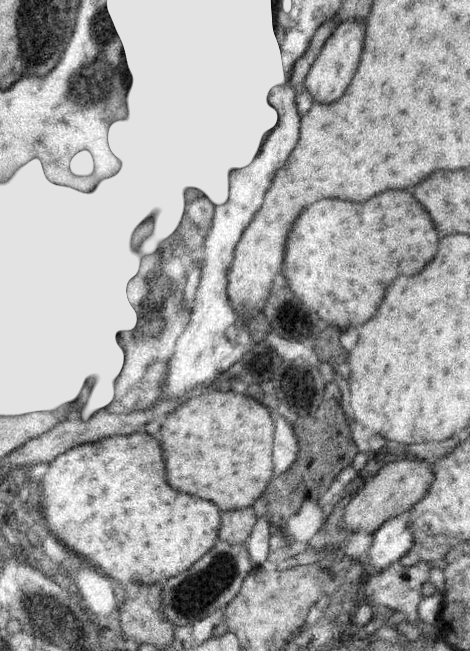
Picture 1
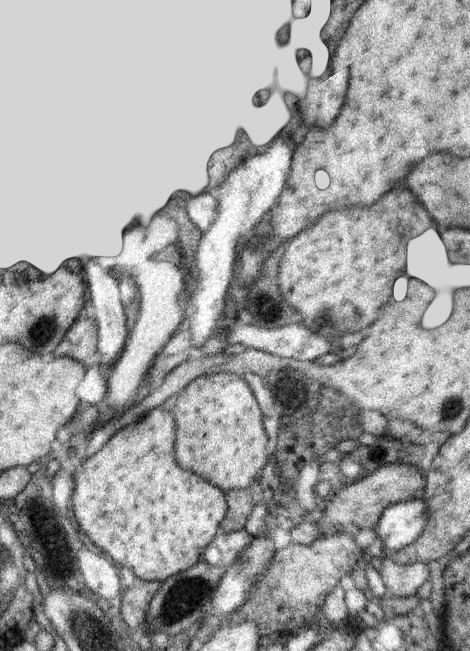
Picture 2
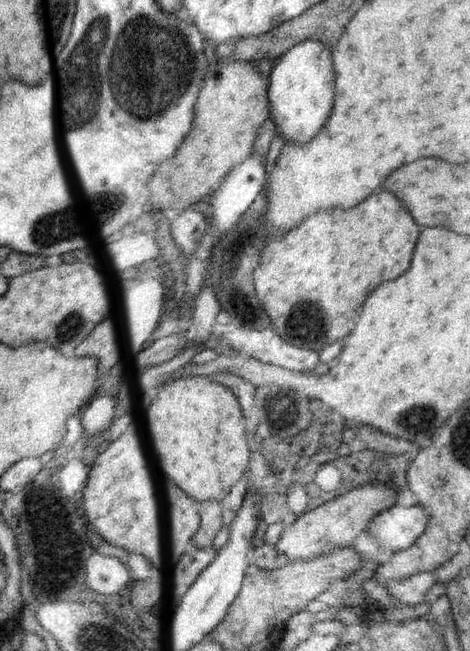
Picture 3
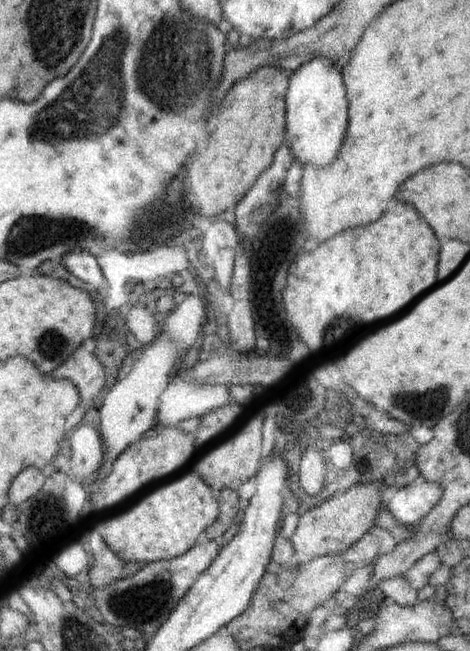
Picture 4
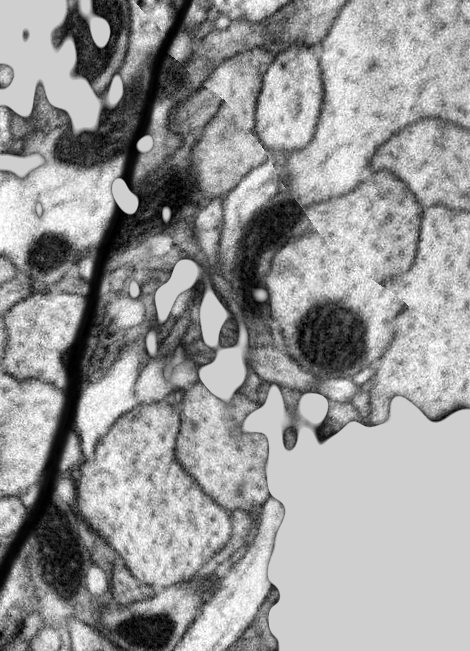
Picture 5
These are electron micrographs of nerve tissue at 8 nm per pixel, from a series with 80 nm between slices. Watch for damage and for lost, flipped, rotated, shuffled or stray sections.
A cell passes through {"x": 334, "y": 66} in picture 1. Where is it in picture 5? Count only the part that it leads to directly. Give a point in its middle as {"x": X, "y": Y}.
{"x": 289, "y": 106}

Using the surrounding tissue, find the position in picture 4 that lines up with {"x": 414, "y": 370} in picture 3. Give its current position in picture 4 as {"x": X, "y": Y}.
{"x": 424, "y": 358}

